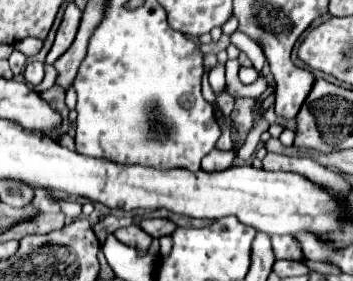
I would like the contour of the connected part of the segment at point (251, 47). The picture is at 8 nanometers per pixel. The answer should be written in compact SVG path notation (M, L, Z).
M233 33L231 35L231 43L237 45L253 61L253 67L263 67L265 53L261 51L261 47L253 39L249 39L245 33Z

